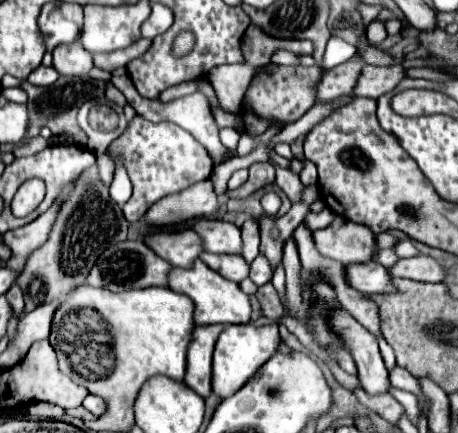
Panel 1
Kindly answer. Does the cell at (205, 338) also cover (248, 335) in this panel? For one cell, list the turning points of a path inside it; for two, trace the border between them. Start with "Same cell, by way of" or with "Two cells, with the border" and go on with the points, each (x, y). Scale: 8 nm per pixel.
Two cells, with the border (212, 393), (212, 356), (214, 353), (216, 342), (218, 341), (218, 338), (220, 337), (222, 330), (224, 330), (225, 325)

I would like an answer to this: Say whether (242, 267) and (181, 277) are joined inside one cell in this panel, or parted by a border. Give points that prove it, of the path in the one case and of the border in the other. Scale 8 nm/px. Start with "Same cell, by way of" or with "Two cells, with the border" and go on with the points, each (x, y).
Two cells, with the border (199, 259), (202, 260), (204, 264), (207, 264), (212, 270), (218, 272), (220, 276), (223, 276), (224, 278), (231, 280), (232, 282), (238, 283)

